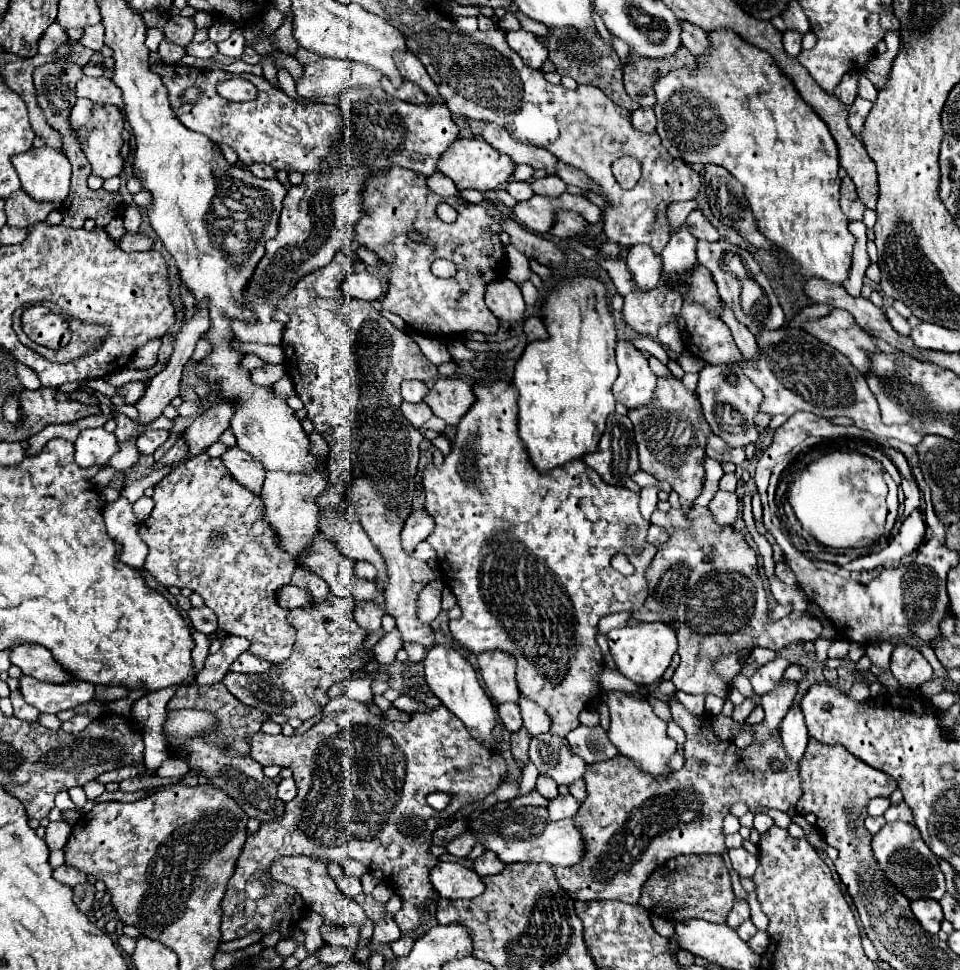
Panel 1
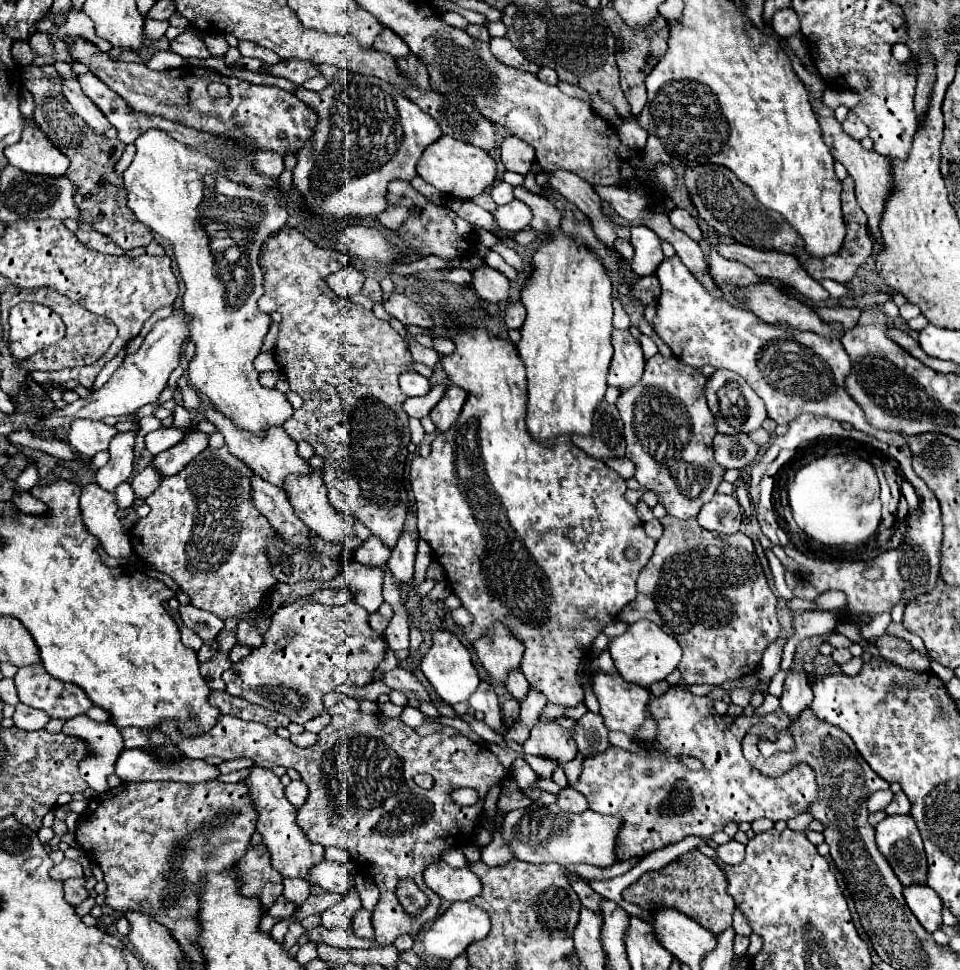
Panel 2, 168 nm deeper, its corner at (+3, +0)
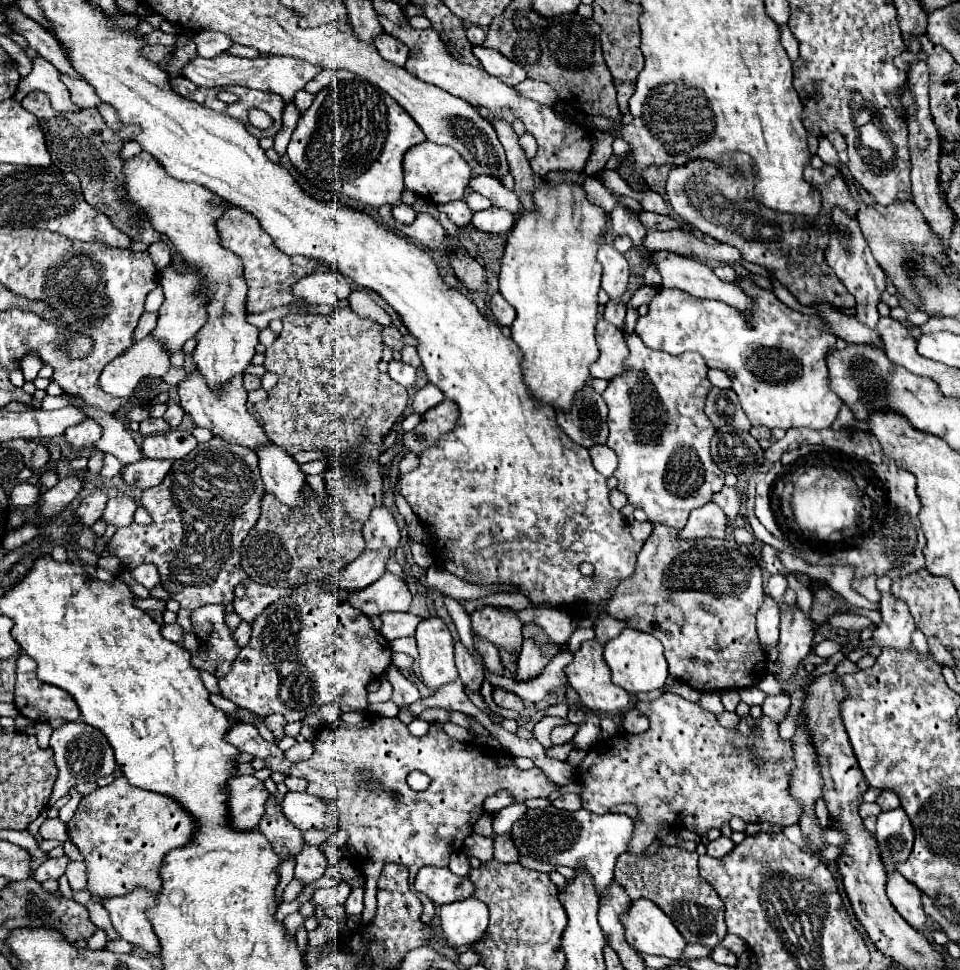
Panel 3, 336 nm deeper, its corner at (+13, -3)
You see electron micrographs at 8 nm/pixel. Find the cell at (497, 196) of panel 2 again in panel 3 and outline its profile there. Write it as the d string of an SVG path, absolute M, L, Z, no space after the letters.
M466 193L466 203L472 211L484 211L484 209L492 207L490 201L486 201L486 197L482 197L480 193Z

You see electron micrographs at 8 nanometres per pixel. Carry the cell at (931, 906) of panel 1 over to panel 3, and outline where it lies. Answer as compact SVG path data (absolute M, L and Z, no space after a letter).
M888 873L886 881L886 895L894 909L906 919L914 929L924 929L926 927L926 913L922 909L922 893L916 885L910 885L900 873Z

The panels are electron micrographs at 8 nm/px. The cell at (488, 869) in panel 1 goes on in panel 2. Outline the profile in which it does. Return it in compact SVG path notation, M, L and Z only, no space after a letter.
M494 832L494 840L482 848L482 862L486 866L502 866L504 862L510 862L514 856L508 850L508 846L504 846L504 840L500 838L500 832Z

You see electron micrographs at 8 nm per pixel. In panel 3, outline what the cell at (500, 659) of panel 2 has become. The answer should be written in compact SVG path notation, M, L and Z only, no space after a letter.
M482 607L470 613L472 631L476 637L492 641L496 647L508 647L520 651L522 647L522 627L516 611L506 607Z

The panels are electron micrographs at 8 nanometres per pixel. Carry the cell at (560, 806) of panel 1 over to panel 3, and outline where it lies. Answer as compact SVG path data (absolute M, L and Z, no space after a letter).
M566 793L566 795L560 795L554 803L552 803L556 809L566 809L566 811L578 811L582 807L582 801L580 801L580 795L574 795L574 793Z

